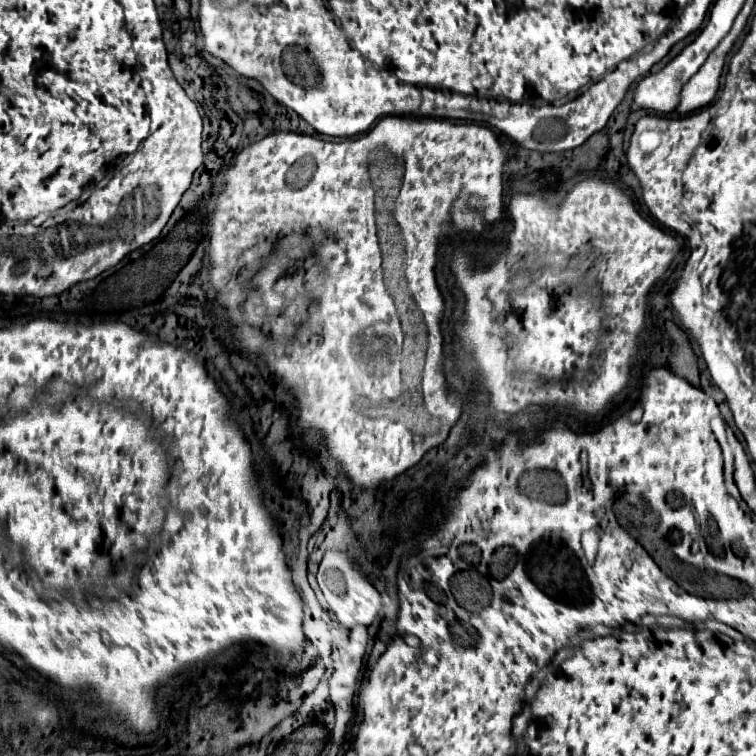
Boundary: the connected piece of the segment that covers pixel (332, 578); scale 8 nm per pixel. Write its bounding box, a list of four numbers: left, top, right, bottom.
[318,551,382,629]

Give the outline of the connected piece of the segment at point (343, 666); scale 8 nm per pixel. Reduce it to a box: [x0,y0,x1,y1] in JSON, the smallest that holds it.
[330,629,366,749]

